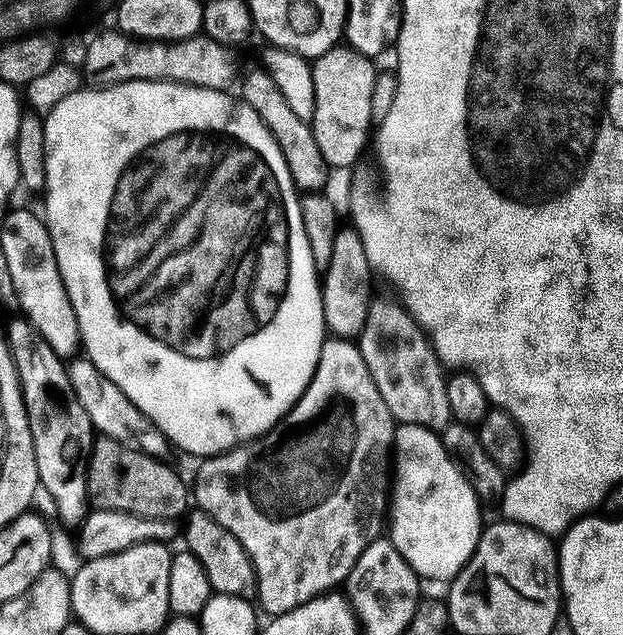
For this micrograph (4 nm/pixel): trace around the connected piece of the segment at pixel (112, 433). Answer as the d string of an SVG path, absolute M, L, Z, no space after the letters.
M84 356L70 357L67 362L67 369L71 388L75 392L79 404L83 404L83 412L87 412L94 431L98 435L128 443L130 434L133 437L131 439L132 445L144 454L164 455L163 452L167 450L167 443L165 437L153 425L153 421L147 416L143 416L139 412L139 408L135 408L135 404L131 404L131 400L127 400L125 393L114 382L107 380L107 376L103 376L103 372L99 372L99 368L95 368L95 364L90 358Z

